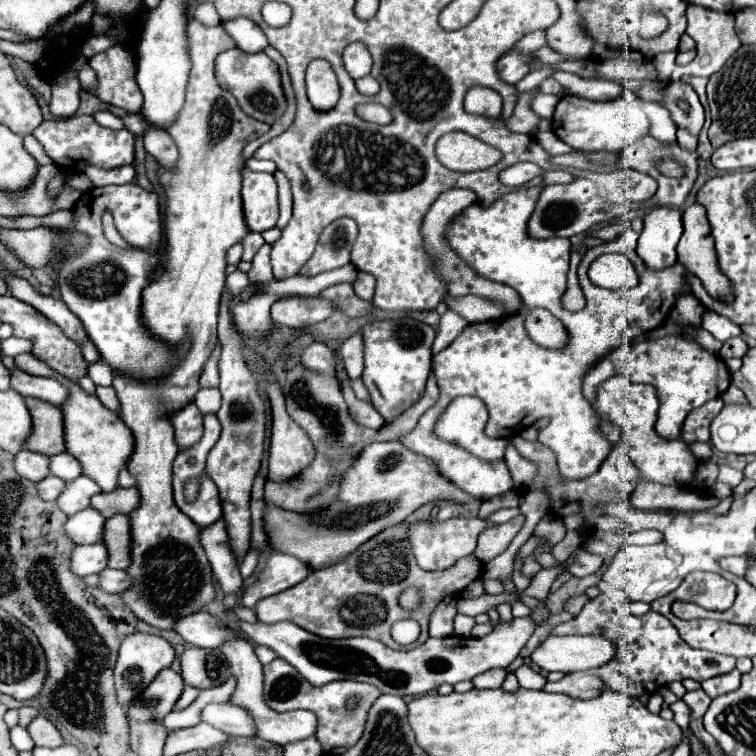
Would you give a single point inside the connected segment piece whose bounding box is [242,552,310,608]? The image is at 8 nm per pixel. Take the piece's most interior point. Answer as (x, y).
(282, 571)

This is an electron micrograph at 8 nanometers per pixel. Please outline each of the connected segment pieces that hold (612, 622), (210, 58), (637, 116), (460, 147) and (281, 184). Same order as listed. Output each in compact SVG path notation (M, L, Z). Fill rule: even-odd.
M598 594L594 600L590 600L582 608L582 612L574 616L570 622L552 628L552 636L568 636L568 634L594 634L612 640L612 644L616 644L614 658L604 666L592 670L596 672L596 676L604 680L606 688L636 698L640 698L642 694L658 692L660 688L664 688L674 680L682 682L684 678L692 678L702 682L720 674L728 674L736 666L736 658L732 656L690 648L662 614L650 610L644 616L634 616L626 606L620 604L612 606L612 600L604 594ZM622 676L626 678L626 688L622 688Z
M196 18L188 22L188 54L192 62L188 86L186 86L186 104L180 112L180 120L168 128L168 134L176 142L180 150L180 160L176 170L164 170L160 168L160 182L166 188L166 250L162 254L160 262L160 274L152 280L152 284L142 292L142 316L144 324L156 334L158 338L170 342L170 344L182 344L186 338L190 338L192 346L186 354L186 358L180 362L178 368L174 368L166 378L160 378L156 382L136 382L128 380L124 376L114 376L114 390L118 394L118 400L122 404L120 418L126 420L128 428L134 434L134 454L128 462L128 472L138 480L138 490L142 494L140 506L130 514L132 518L132 568L128 568L128 574L134 578L134 584L128 592L122 594L122 600L128 602L128 608L144 620L150 626L172 630L172 624L186 614L192 614L196 610L202 610L212 598L214 598L214 576L212 568L204 556L204 550L200 548L200 532L198 526L186 518L174 504L172 498L172 462L178 454L178 446L174 442L174 428L168 422L168 414L174 410L180 410L180 406L186 406L194 400L196 392L200 390L200 374L202 368L212 354L218 338L216 338L216 324L218 324L218 304L220 296L224 292L224 280L226 280L226 252L230 246L240 242L250 230L244 218L242 208L242 170L246 166L246 160L242 156L244 146L250 140L256 140L258 136L266 134L270 130L268 124L258 122L244 114L236 102L236 98L222 90L214 78L214 60L220 52L226 52L228 48L236 48L236 42L228 36L228 32L218 26L204 26Z
M566 94L560 98L554 116L552 116L552 130L554 134L566 142L568 146L580 150L580 152L622 152L628 144L632 144L636 138L644 136L648 132L648 118L646 114L636 112L634 106L620 96L614 100L594 102L586 98L578 98L572 94Z
M464 132L444 134L436 144L438 160L456 172L476 172L492 168L502 160L502 152L494 146L480 142Z
M278 170L274 174L278 187L278 200L279 200L279 220L277 227L283 229L286 227L292 217L293 199L291 193L290 184L288 184L288 178Z

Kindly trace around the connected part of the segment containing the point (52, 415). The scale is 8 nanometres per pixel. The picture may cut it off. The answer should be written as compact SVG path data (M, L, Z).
M26 398L26 404L28 410L32 412L32 422L34 422L34 430L32 436L28 438L26 448L46 456L66 452L62 408L38 398Z

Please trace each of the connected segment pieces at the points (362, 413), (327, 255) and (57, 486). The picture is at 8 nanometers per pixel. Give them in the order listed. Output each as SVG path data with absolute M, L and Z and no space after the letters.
M348 382L344 384L342 392L344 392L344 400L348 404L348 412L350 412L350 416L352 416L354 422L358 422L362 426L370 426L370 428L382 428L384 426L382 416L368 402L358 400Z
M340 218L324 228L314 256L304 266L306 276L316 276L326 270L346 266L350 262L350 250L358 236L358 226L352 218Z
M48 476L46 480L40 480L40 482L36 484L42 500L56 500L56 498L62 494L64 486L66 486L66 482L60 480L58 476Z

